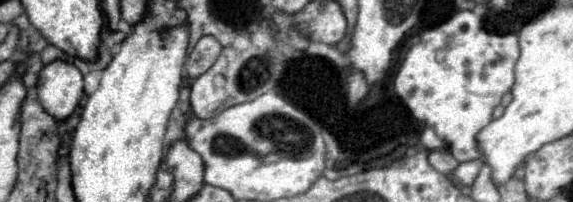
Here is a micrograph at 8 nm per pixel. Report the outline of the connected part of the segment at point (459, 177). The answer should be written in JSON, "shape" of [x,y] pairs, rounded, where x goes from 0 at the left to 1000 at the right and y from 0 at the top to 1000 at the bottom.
{"shape":[[[818,797],[818,807],[805,807],[791,866],[787,866],[787,896],[798,906],[798,916],[822,916],[825,886],[832,876],[836,837],[839,837],[839,807],[843,797]]]}

